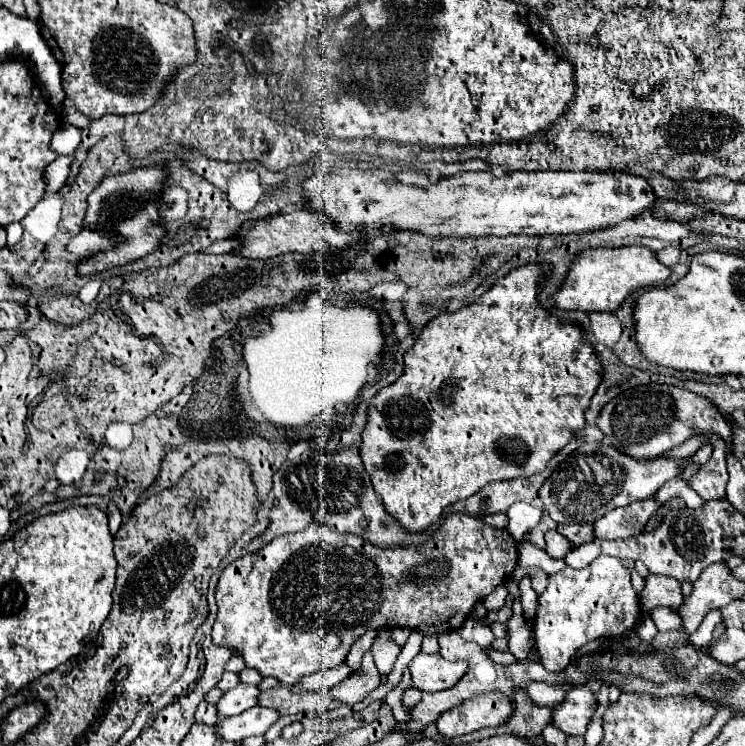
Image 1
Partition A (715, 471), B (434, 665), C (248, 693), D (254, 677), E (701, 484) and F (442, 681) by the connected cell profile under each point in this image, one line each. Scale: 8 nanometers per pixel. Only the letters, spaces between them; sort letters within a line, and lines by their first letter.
A E
B F
C
D

